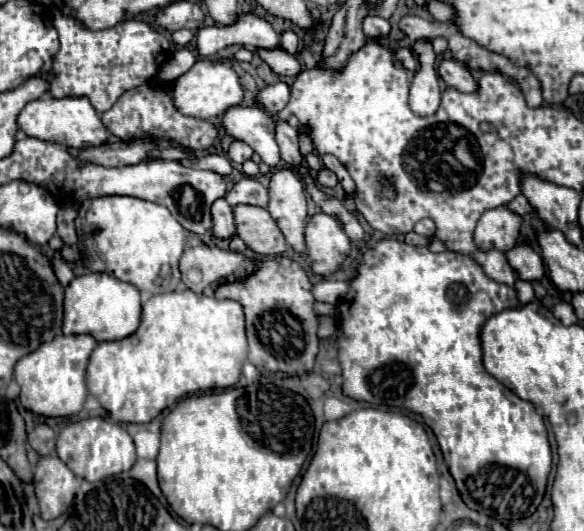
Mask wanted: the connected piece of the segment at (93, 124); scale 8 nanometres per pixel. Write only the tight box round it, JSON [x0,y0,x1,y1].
[18,97,110,149]

